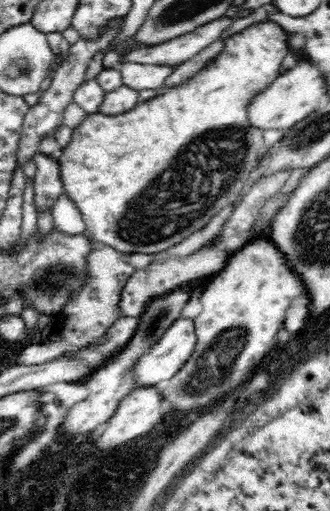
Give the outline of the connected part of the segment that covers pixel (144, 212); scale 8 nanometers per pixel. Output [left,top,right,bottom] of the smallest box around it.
[56,21,290,254]

